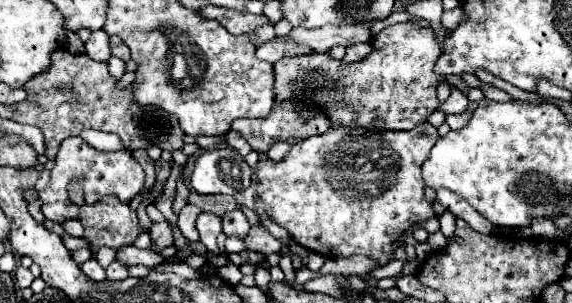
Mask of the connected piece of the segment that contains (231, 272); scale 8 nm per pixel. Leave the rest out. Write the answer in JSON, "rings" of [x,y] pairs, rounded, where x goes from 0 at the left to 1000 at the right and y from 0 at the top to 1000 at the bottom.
{"rings":[[[402,858],[395,875],[381,888],[381,911],[395,931],[400,931],[406,944],[413,944],[425,917],[418,884],[409,875]]]}

